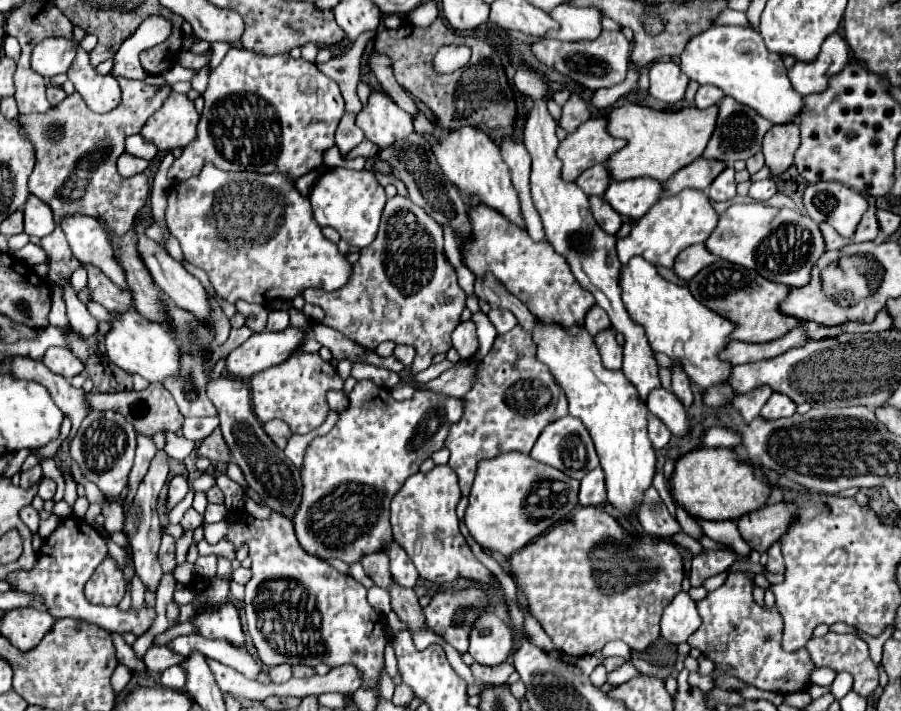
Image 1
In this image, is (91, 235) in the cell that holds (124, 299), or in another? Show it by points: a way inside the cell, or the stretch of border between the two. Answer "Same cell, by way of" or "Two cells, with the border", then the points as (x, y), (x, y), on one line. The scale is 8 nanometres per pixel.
Two cells, with the border (84, 265), (96, 266), (96, 268), (99, 268), (120, 290), (125, 290), (126, 292), (129, 292), (131, 295)

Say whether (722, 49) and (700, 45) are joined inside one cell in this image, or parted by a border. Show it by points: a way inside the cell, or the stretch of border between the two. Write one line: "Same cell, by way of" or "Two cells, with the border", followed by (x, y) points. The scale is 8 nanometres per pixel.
Same cell, by way of (711, 47)

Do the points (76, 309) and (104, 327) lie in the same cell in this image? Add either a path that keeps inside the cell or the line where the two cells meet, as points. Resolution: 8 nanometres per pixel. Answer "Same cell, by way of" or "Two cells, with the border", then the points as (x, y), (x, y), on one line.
Two cells, with the border (85, 303), (88, 312), (97, 320), (98, 333)

